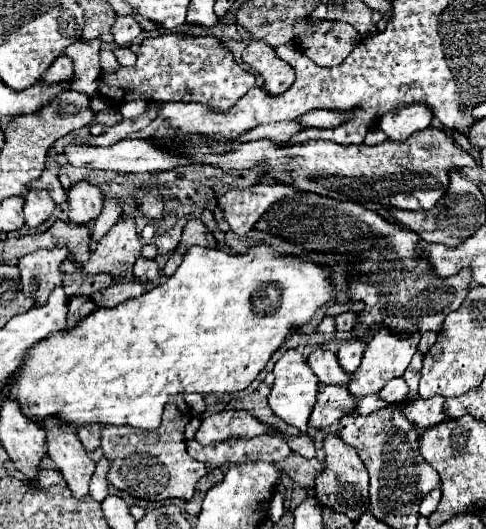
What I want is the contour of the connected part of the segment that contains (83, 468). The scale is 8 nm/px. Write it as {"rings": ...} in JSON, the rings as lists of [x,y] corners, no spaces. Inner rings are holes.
{"rings":[[[53,415],[39,421],[39,425],[45,431],[47,455],[63,473],[73,495],[75,497],[89,495],[89,479],[93,475],[95,461],[85,453],[73,427],[65,425],[59,417]]]}

